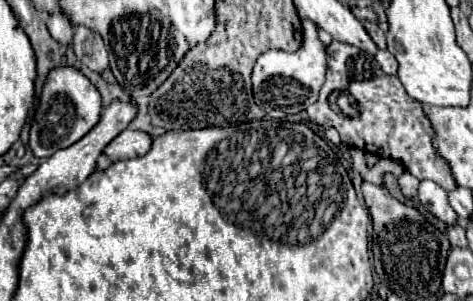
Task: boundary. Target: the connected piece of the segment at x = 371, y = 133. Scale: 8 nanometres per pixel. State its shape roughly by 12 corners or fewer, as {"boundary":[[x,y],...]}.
{"boundary":[[335,40],[309,120],[447,192],[421,104]]}

